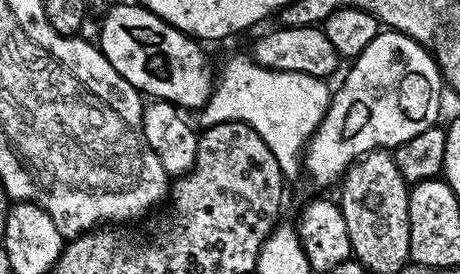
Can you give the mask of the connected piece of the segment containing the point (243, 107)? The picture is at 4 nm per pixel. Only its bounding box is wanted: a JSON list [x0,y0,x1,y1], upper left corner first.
[199,58,331,176]

